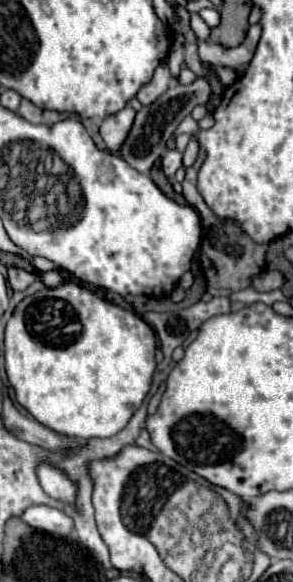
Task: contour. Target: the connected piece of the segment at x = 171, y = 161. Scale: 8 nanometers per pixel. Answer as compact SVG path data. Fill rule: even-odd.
M167 150L161 158L161 168L167 178L173 178L173 174L181 168L181 152L177 150Z

